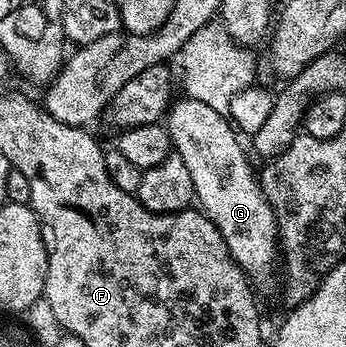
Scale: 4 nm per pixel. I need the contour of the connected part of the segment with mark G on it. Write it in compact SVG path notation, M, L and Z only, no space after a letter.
M183 96L181 100L171 104L164 124L170 132L173 152L184 159L188 175L192 175L197 204L220 231L231 259L242 272L262 273L273 261L279 260L280 238L278 220L262 190L256 169L250 166L238 142L239 134L223 114L194 98Z

